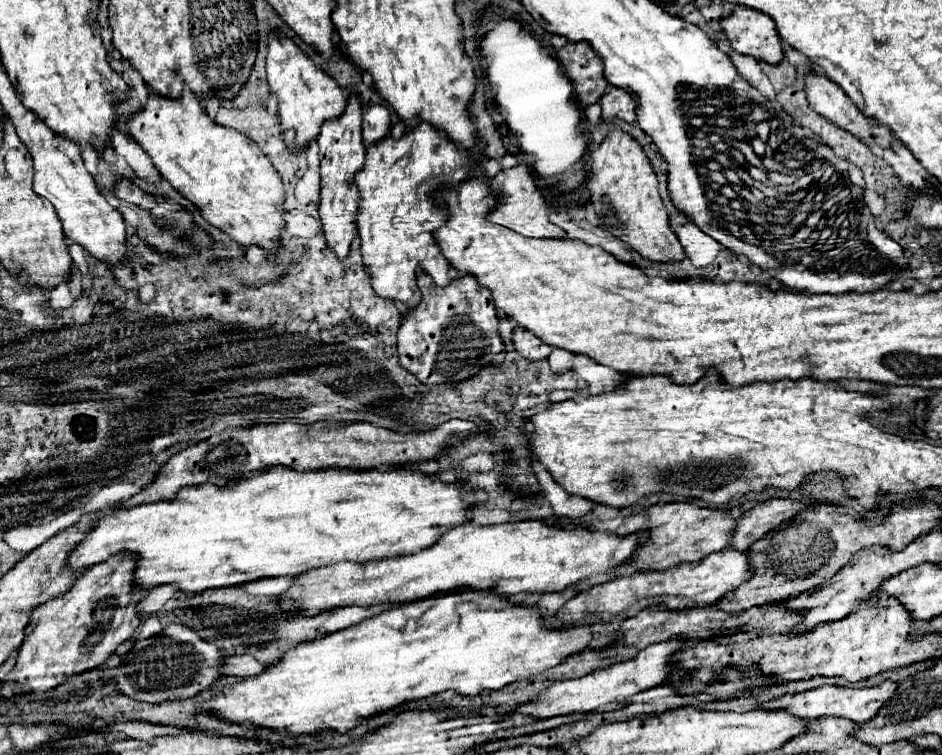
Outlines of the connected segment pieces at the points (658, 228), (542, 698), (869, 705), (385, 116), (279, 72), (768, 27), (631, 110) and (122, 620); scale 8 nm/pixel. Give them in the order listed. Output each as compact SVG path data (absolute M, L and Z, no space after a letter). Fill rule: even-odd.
M611 129L609 135L603 139L603 143L589 153L589 173L585 179L585 185L591 195L591 203L595 205L595 213L601 221L603 229L609 229L617 239L627 243L631 249L635 249L641 257L649 261L681 261L685 257L685 251L675 237L675 233L669 227L667 209L659 197L657 189L657 175L651 167L651 161L647 159L643 147L625 131Z
M671 639L671 641L657 643L657 645L647 645L633 659L613 663L605 669L593 671L593 673L579 677L579 679L559 681L559 683L551 685L547 691L543 691L535 701L519 705L515 711L523 713L523 715L533 715L537 719L547 719L547 717L555 717L555 715L591 713L591 711L597 711L599 707L603 707L607 703L627 701L635 693L647 691L647 689L663 685L667 681L667 659L671 659L671 655L675 655L675 651L679 651L679 647L683 647L683 643L685 643L685 639Z
M883 681L881 685L875 687L863 687L863 689L853 689L853 687L837 687L837 685L823 685L819 689L811 689L805 693L797 695L785 695L781 699L771 701L765 705L765 709L787 709L789 713L803 717L803 719L817 719L817 717L845 717L857 723L867 723L867 719L873 719L883 707L883 703L897 691L899 683L895 681Z
M383 105L367 107L363 115L363 141L375 143L389 135L389 111Z
M271 29L267 37L267 81L269 89L279 97L281 131L287 131L289 127L295 129L295 141L291 143L291 147L303 149L311 139L319 135L319 127L323 121L335 119L343 113L347 99L337 81L325 71L321 71L313 63L313 59L295 45L293 39L281 33L281 29Z
M733 7L731 15L721 19L721 29L731 47L741 55L751 55L767 63L779 63L783 59L781 39L769 15L751 11L749 7Z
M611 87L603 97L601 97L601 107L603 107L603 119L613 119L613 117L621 117L627 123L635 121L635 99L631 93L619 89L619 87Z
M117 553L111 559L93 565L67 593L35 609L25 631L25 641L19 647L17 663L7 675L1 695L11 697L27 691L49 691L67 677L105 663L105 659L115 653L141 623L137 603L147 595L147 589L137 587L135 567L137 555ZM13 683L17 683L19 691L13 691Z

